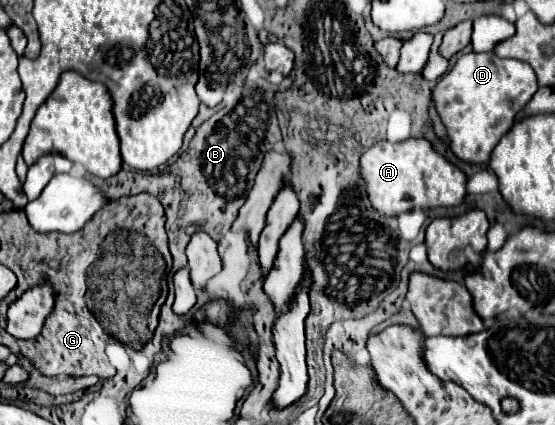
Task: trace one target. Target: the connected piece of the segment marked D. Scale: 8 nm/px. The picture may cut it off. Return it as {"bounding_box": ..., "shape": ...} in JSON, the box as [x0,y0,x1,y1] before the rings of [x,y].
{"bounding_box":[433,52,539,162],"shape":[[[495,52],[461,54],[455,66],[433,88],[433,104],[441,122],[447,128],[447,136],[451,140],[451,150],[455,152],[455,156],[467,162],[487,162],[495,144],[513,126],[515,116],[527,106],[527,102],[533,98],[537,88],[539,86],[537,86],[535,70],[523,60],[499,58],[495,56]]]}

